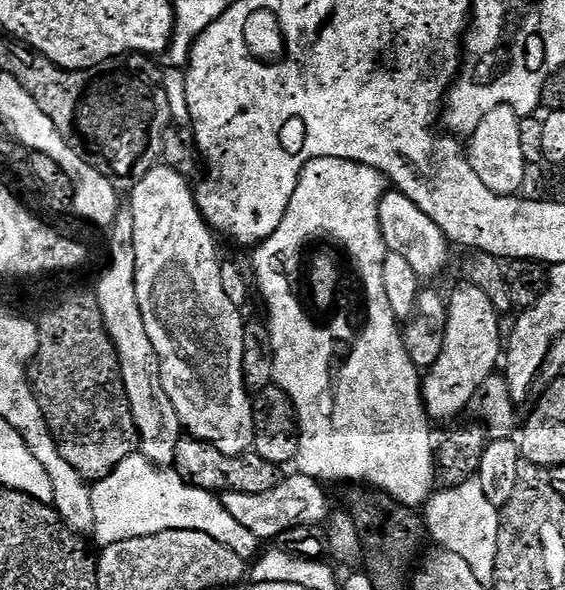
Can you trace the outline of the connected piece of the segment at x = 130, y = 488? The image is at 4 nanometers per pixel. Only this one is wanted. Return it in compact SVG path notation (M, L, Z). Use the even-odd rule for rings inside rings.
M142 453L131 454L118 464L114 472L101 478L92 486L91 504L93 505L95 524L92 536L100 542L101 547L120 543L122 540L138 539L140 536L157 535L164 531L198 531L211 536L218 543L230 547L245 562L253 561L260 552L261 541L231 516L224 507L223 501L211 491L191 486L174 468L156 467Z

